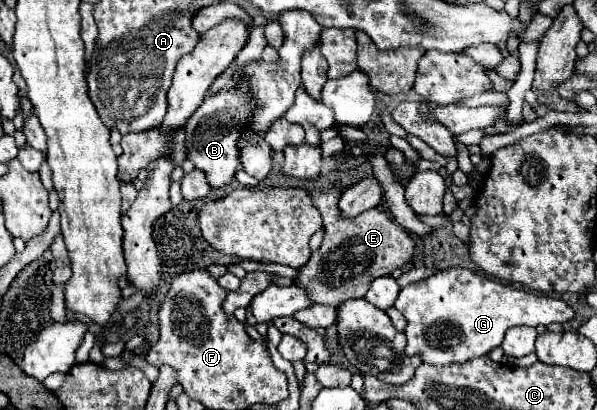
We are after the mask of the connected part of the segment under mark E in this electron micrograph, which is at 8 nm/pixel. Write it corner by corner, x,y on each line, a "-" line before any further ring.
327,190
313,194
313,204
323,216
325,224
325,236
323,244
317,252
311,254
311,260
299,268
299,276
295,278
297,286
305,286
309,290
309,298
315,304
329,304
339,306
345,300
351,298
363,298
369,284
389,274
395,268
401,268
407,264
413,256
415,242
401,226
397,226
387,212
381,208
373,208
363,212
357,218
341,218
337,202
341,192
339,190

